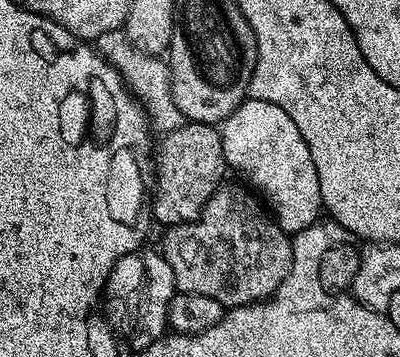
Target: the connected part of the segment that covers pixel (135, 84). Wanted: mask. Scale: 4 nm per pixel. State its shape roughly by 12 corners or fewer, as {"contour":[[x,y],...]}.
{"contour":[[123,30],[94,40],[98,54],[160,133],[183,127],[172,74]]}

